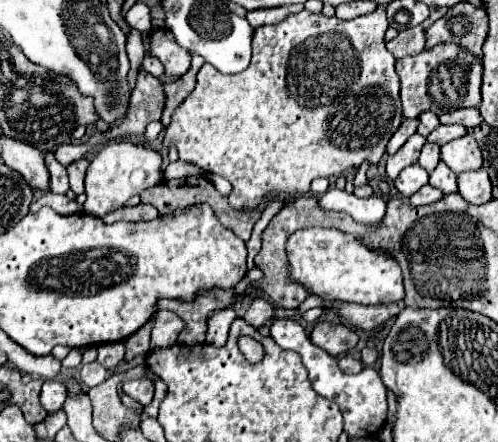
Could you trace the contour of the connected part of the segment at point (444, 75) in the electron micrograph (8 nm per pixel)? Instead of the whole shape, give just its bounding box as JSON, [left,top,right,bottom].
[396,44,482,118]

